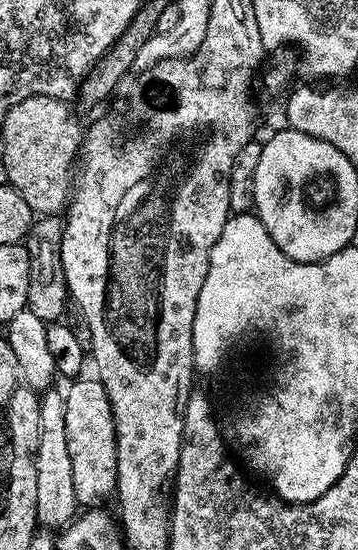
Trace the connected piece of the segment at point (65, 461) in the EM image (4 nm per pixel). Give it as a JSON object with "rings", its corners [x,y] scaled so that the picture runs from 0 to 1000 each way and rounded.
{"rings":[[[140,707],[112,720],[112,727],[109,809],[98,831],[103,949],[137,962],[170,962],[201,951],[221,929],[209,904],[209,873],[198,867],[198,824],[187,824],[182,720],[168,709],[159,713],[159,707]]]}

